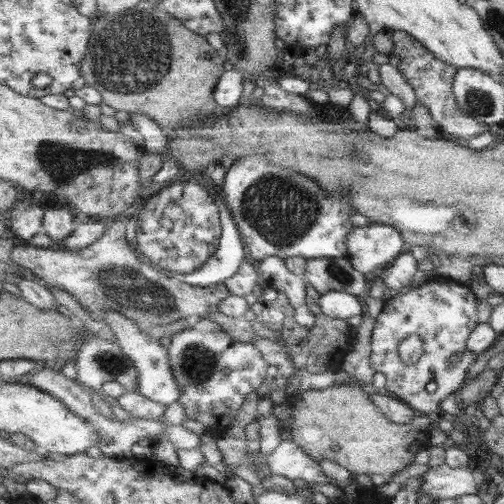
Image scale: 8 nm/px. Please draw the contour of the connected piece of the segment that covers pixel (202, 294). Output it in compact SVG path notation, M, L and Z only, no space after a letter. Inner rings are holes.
M129 218L116 219L106 225L105 232L95 244L79 250L52 250L47 247L35 247L28 245L27 242L15 243L11 251L13 263L24 268L29 268L31 273L53 287L58 287L71 294L83 308L99 316L105 315L105 311L115 309L131 317L143 326L165 325L175 322L175 320L196 321L207 318L213 311L219 311L221 301L230 295L228 286L224 283L213 286L193 286L170 278L154 265L148 266L137 258L137 254L129 247L127 236L125 236L125 225Z

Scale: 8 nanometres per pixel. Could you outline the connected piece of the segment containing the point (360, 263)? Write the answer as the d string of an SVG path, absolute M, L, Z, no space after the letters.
M383 223L353 228L347 245L349 261L368 277L389 266L408 248L400 229Z

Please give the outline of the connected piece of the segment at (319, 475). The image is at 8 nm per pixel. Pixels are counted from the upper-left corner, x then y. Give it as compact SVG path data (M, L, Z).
M289 439L279 445L269 455L268 473L274 473L291 481L302 479L308 484L321 483L333 485L328 477L325 477L320 462L317 462L297 442Z

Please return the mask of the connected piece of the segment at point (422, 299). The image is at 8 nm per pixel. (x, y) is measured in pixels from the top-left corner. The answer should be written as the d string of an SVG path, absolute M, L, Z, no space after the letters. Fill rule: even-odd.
M434 277L422 285L387 295L371 338L371 364L386 377L385 388L420 414L439 411L443 398L467 384L467 371L475 364L478 356L478 353L468 348L473 330L482 323L477 303L478 298L469 285L459 284L451 278ZM413 334L423 340L424 353L415 364L409 366L401 362L399 346ZM455 354L463 356L457 360L455 368L449 368ZM429 382L436 382L436 391L429 393L425 390Z

